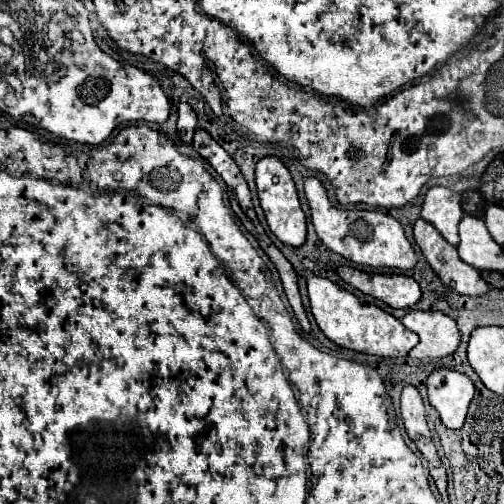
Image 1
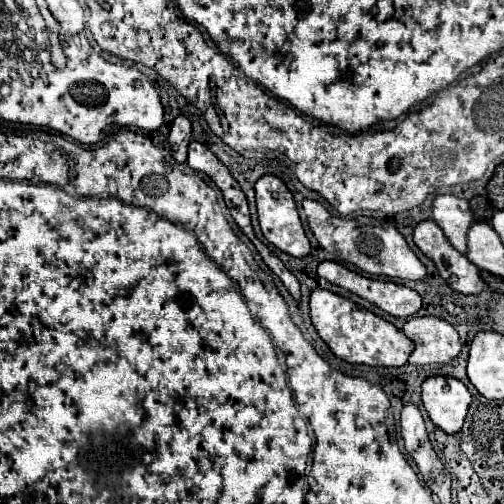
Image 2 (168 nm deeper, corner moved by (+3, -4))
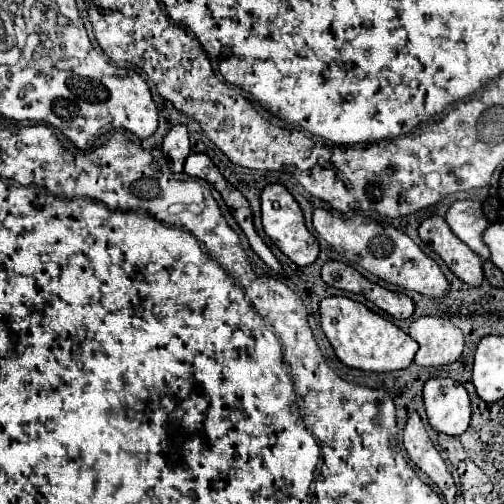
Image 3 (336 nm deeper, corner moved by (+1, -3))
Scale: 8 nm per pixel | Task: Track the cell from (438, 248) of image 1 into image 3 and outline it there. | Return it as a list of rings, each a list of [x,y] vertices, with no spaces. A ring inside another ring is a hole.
[[[432,215],[424,219],[418,227],[418,235],[422,243],[426,243],[434,253],[444,259],[444,263],[452,269],[456,277],[472,287],[478,287],[482,283],[484,273],[480,257],[452,233],[444,217]]]

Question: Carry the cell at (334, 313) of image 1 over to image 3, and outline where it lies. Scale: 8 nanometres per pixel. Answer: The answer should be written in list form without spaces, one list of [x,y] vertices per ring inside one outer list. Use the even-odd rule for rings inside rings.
[[[348,297],[322,299],[320,323],[328,341],[334,347],[336,357],[346,367],[352,367],[352,369],[378,371],[378,373],[406,369],[418,351],[418,343],[408,333],[404,333],[402,329],[398,329],[394,323],[380,317],[378,313],[370,311],[366,305],[352,301]]]

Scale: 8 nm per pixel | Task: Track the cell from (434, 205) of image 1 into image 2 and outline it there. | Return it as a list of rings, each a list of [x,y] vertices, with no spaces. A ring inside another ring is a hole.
[[[436,196],[432,202],[432,220],[458,252],[466,252],[466,232],[474,222],[470,206],[458,196]]]

